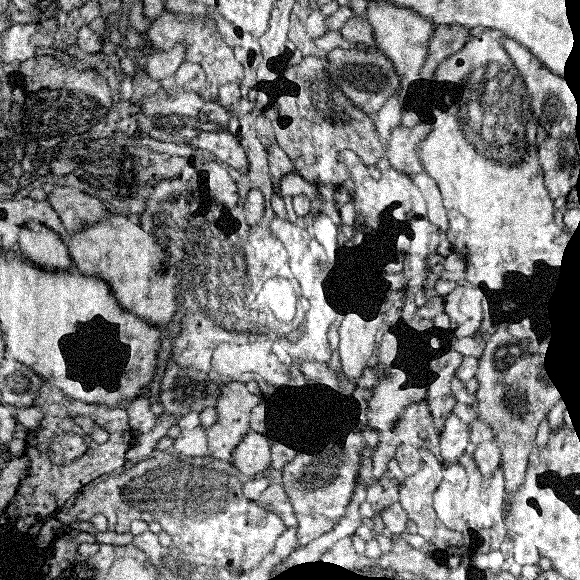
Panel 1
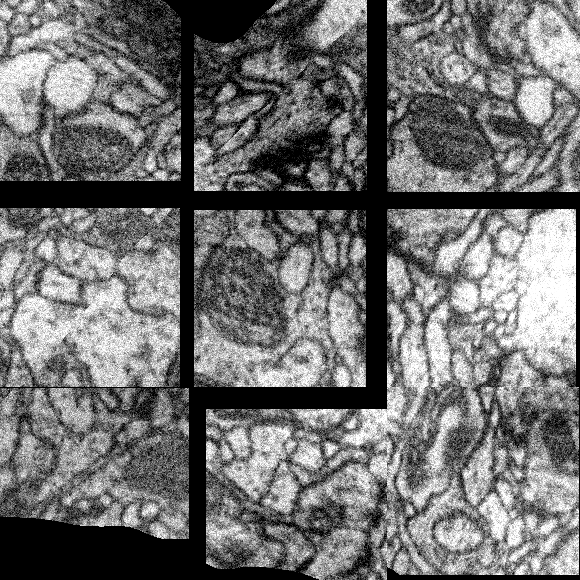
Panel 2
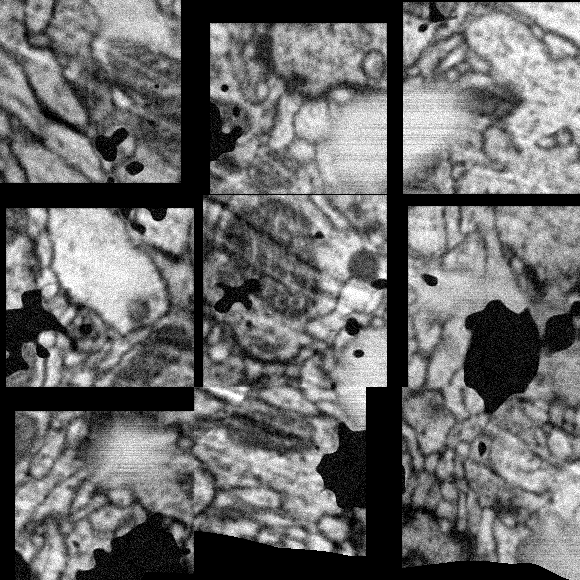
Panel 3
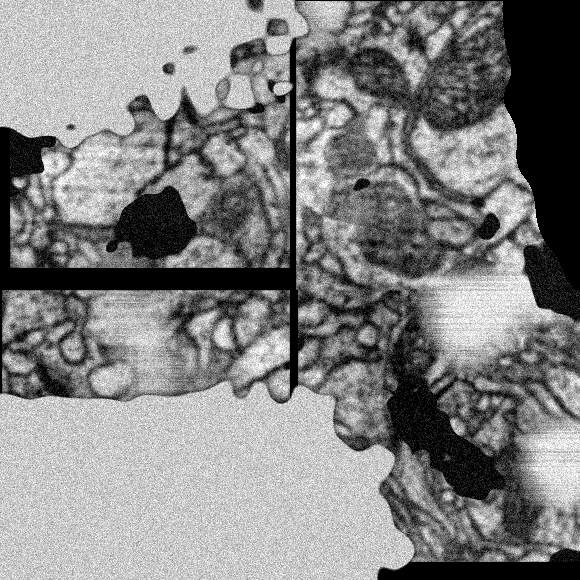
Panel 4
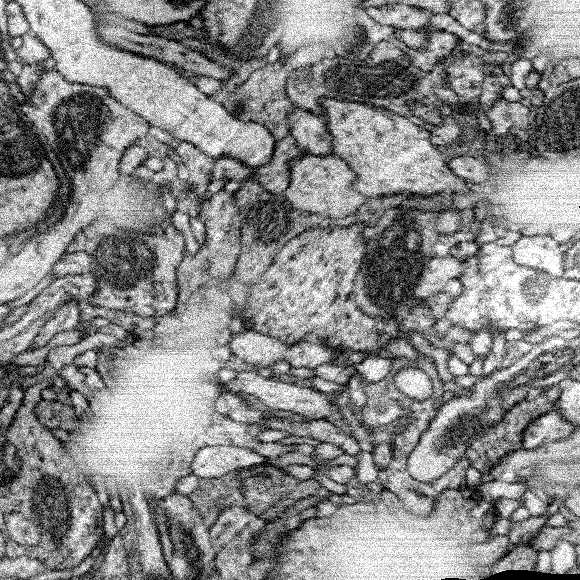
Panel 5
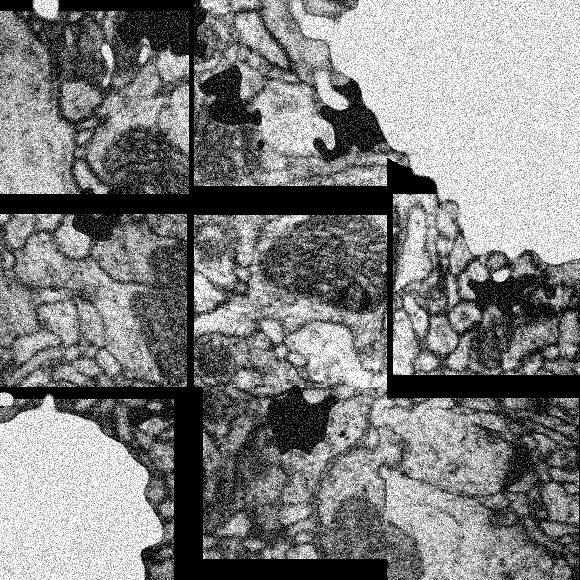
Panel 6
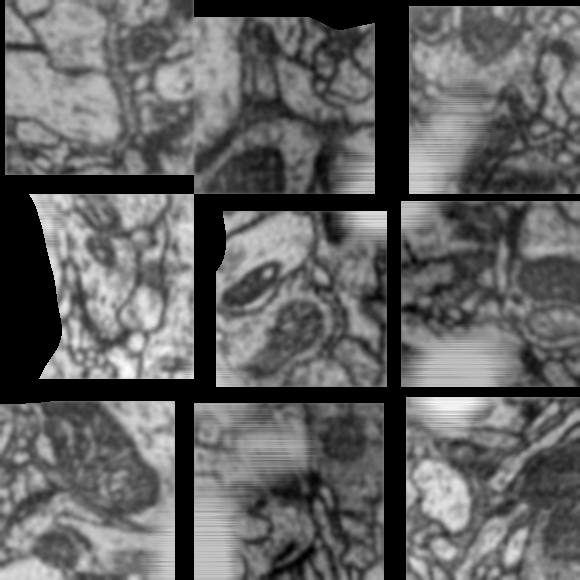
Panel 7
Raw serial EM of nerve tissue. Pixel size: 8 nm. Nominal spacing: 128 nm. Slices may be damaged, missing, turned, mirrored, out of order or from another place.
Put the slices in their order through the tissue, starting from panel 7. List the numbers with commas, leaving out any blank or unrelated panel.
7, 4, 5, 2, 1, 6, 3

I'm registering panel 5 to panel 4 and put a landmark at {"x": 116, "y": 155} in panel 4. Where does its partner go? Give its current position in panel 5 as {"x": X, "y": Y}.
{"x": 399, "y": 156}

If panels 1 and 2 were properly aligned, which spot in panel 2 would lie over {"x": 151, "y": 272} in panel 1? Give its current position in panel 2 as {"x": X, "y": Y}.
{"x": 164, "y": 272}

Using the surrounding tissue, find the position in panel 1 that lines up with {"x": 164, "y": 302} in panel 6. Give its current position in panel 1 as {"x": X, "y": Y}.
{"x": 24, "y": 115}

